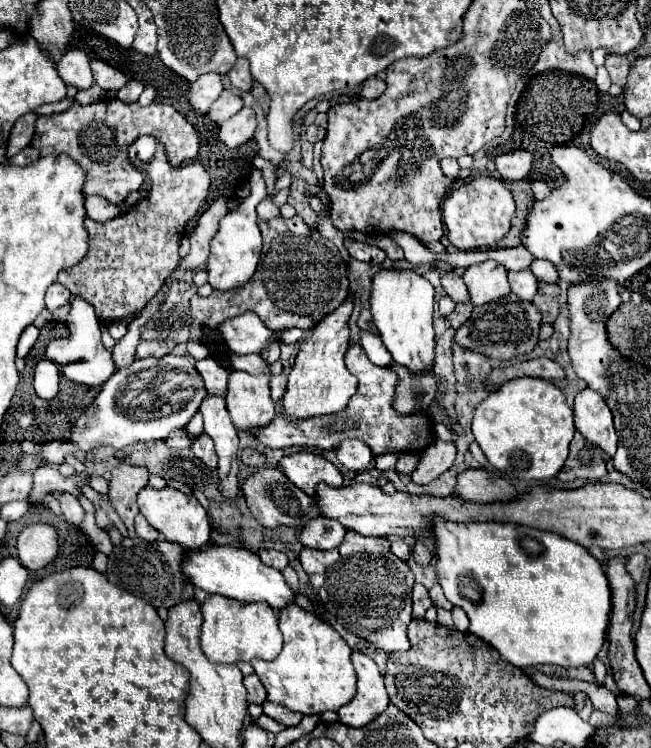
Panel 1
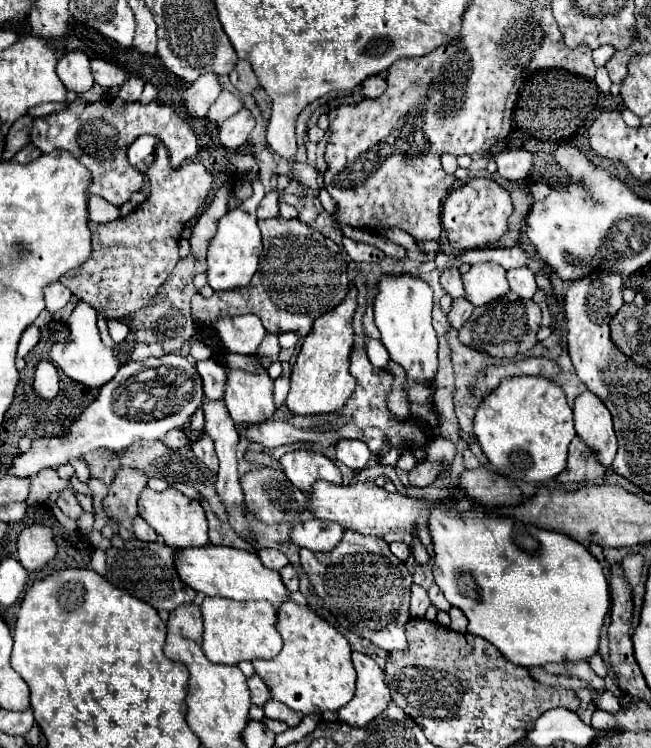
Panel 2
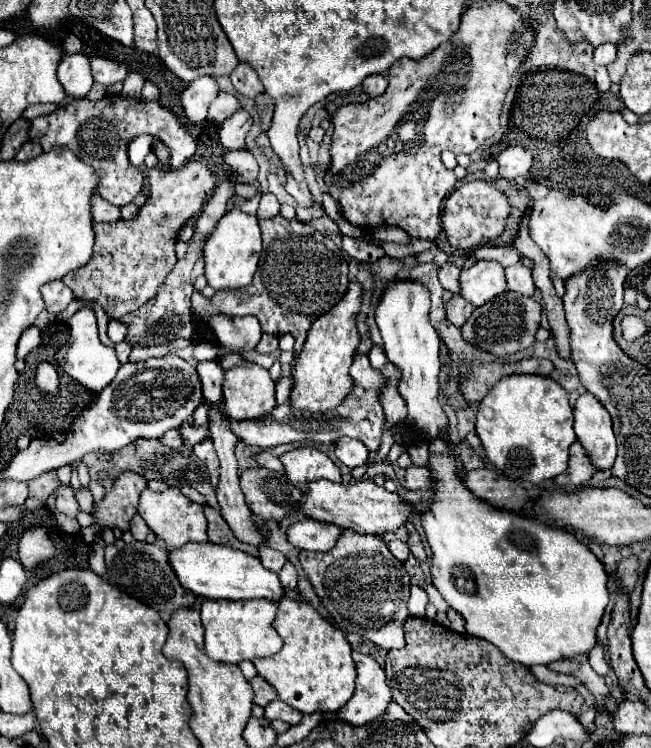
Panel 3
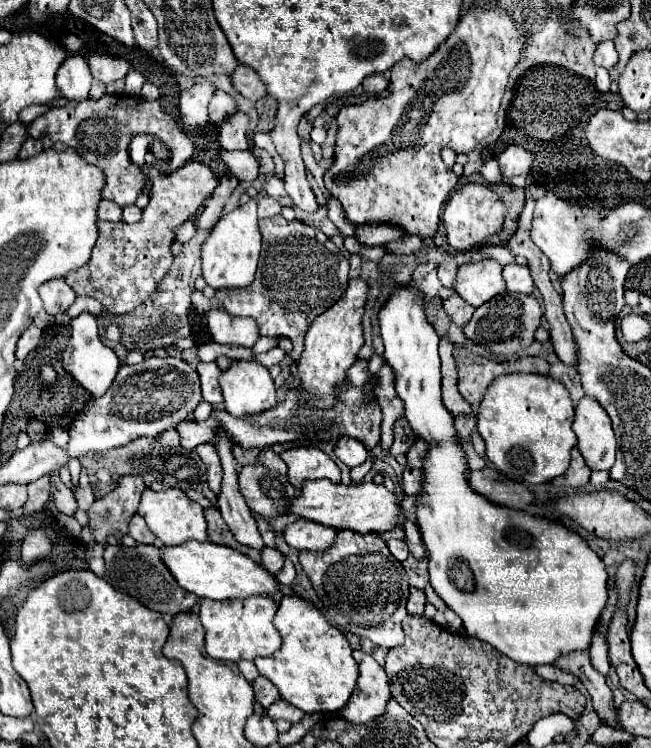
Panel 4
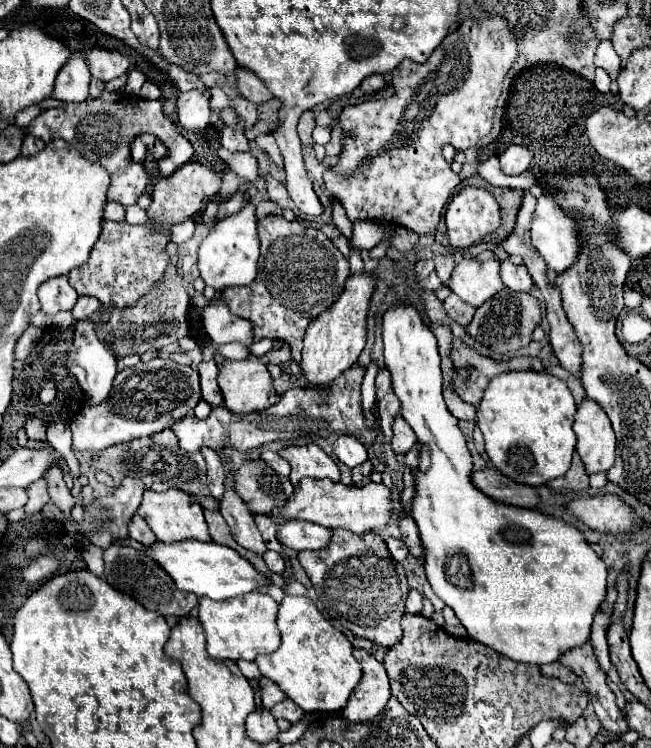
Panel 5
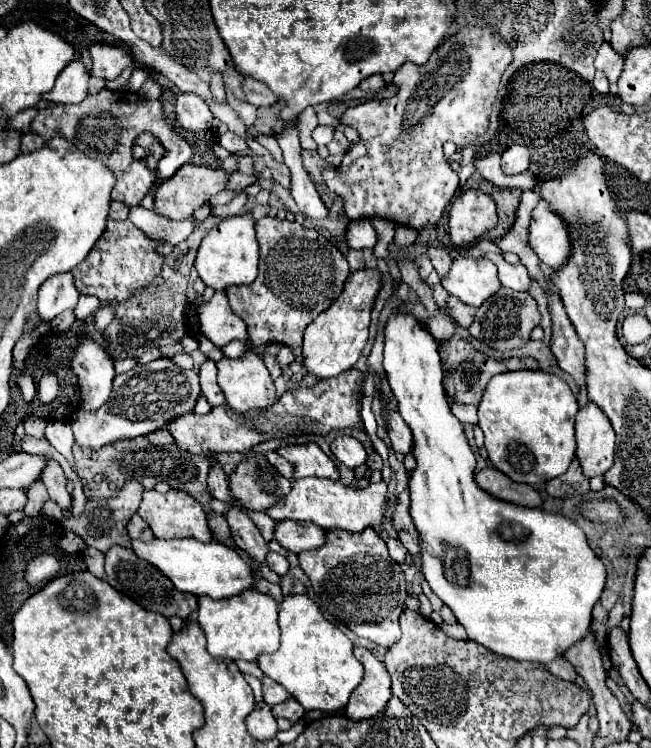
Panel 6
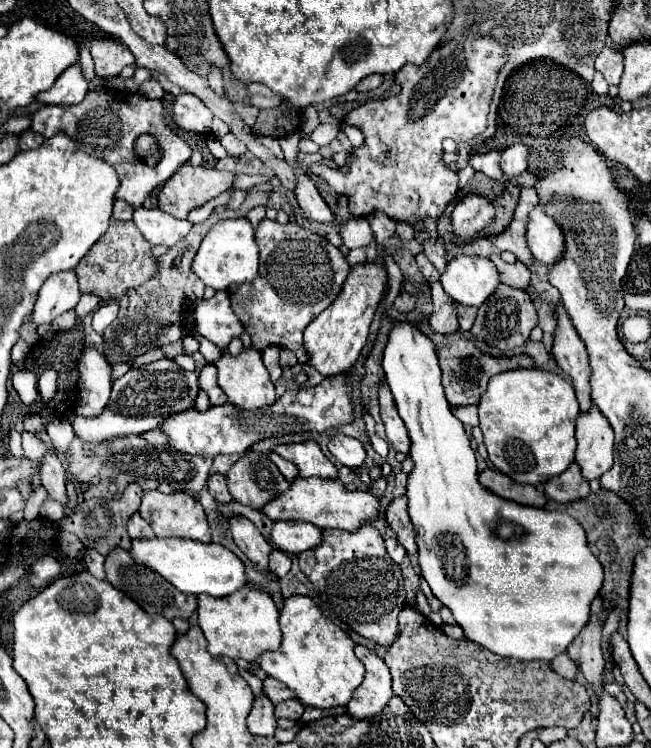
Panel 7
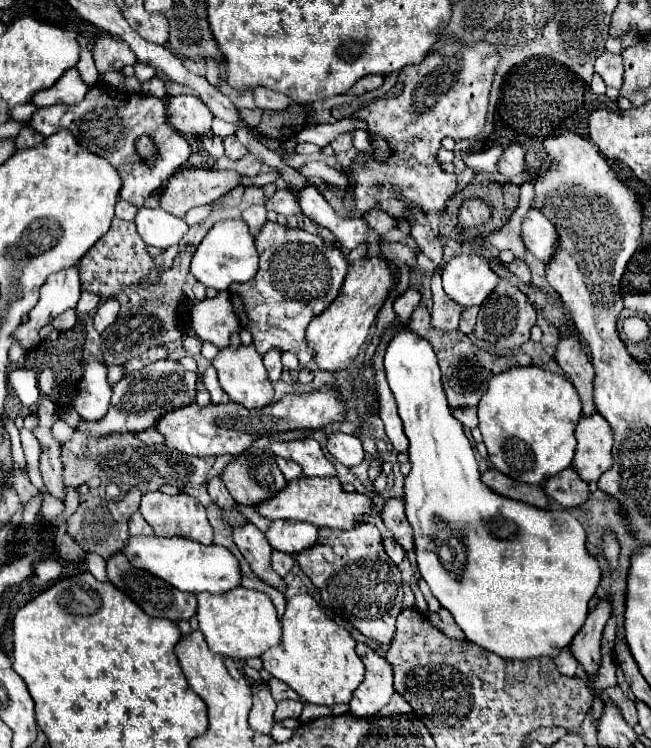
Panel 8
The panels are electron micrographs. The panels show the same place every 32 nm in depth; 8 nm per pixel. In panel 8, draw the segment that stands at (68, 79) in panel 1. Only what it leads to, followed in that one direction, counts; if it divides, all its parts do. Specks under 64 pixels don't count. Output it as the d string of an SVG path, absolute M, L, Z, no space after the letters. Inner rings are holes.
M70 68L70 72L64 72L64 76L48 88L48 92L38 92L30 102L36 108L46 108L52 104L76 104L80 102L88 92L88 86L82 82L76 68Z

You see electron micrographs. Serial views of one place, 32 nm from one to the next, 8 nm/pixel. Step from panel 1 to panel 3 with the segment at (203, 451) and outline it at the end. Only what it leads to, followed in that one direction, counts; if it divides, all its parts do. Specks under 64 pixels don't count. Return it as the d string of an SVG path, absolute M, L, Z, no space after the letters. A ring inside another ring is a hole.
M208 438L208 440L200 442L200 444L196 444L194 446L194 454L206 464L206 468L210 472L210 484L212 484L212 488L216 488L218 476L220 476L220 464L218 464L218 456L216 456L212 440Z

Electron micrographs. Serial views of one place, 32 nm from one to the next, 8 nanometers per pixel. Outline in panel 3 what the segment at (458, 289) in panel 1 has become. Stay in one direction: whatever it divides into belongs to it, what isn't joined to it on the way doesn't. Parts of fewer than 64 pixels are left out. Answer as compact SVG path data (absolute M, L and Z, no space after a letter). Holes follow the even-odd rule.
M446 262L440 266L438 270L438 278L440 278L440 284L450 290L452 294L458 294L458 274L460 274L460 268L454 264L454 262Z

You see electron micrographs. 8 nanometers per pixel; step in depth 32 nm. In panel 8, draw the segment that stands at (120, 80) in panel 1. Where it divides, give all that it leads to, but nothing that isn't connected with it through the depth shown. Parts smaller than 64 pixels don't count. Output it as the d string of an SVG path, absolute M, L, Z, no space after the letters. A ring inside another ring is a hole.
M104 36L102 40L96 40L92 56L100 74L122 70L126 64L136 64L136 54L124 40L120 40L120 36Z

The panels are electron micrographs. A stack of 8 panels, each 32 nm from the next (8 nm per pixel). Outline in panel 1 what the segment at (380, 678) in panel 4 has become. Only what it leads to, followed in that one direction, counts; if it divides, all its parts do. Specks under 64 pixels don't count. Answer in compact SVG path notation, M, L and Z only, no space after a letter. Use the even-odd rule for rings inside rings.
M352 652L352 664L358 674L358 690L356 696L338 710L338 716L342 724L362 728L386 710L390 698L384 688L384 676L372 658L362 652Z

